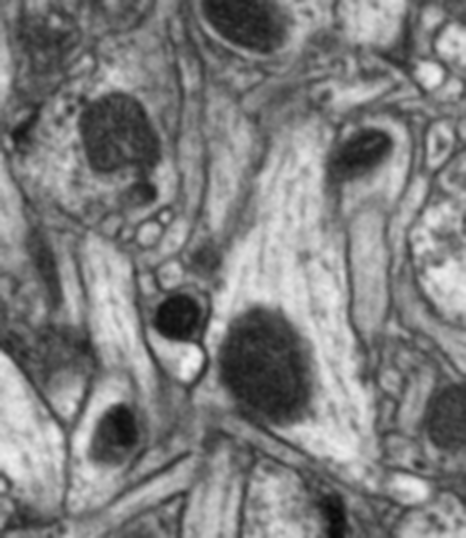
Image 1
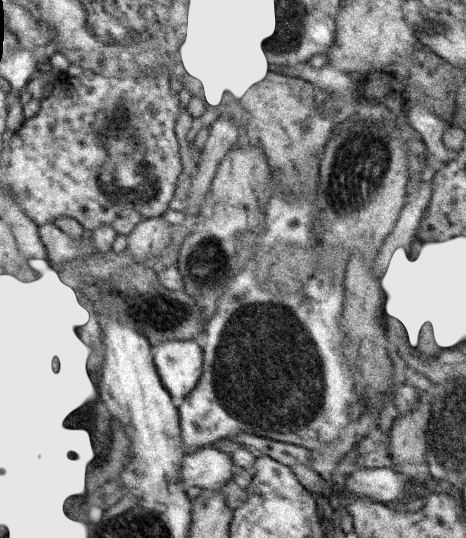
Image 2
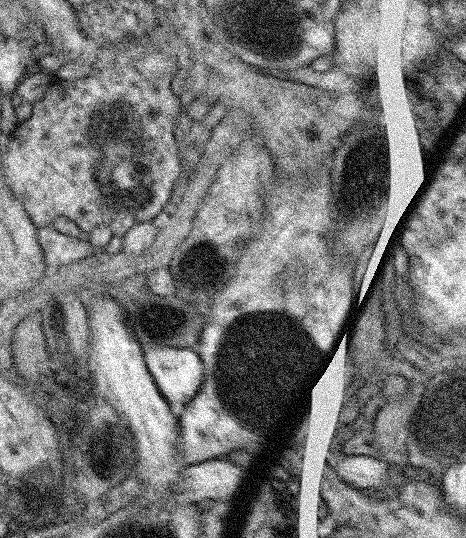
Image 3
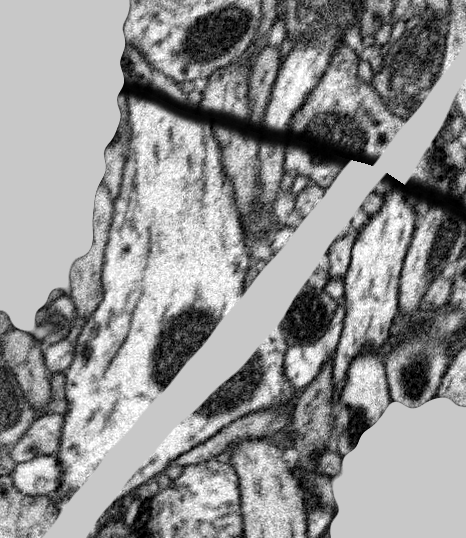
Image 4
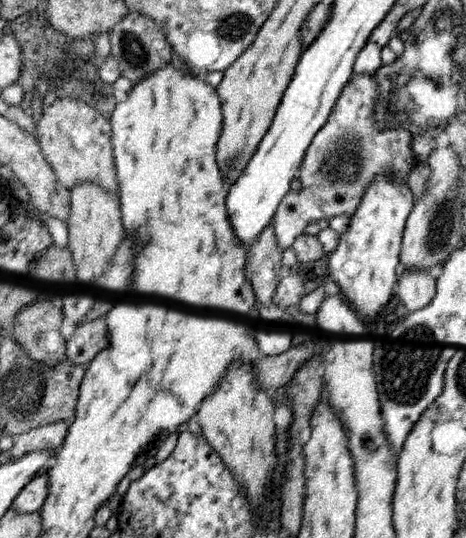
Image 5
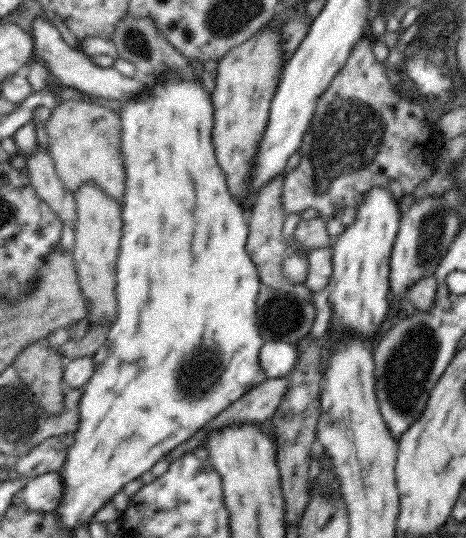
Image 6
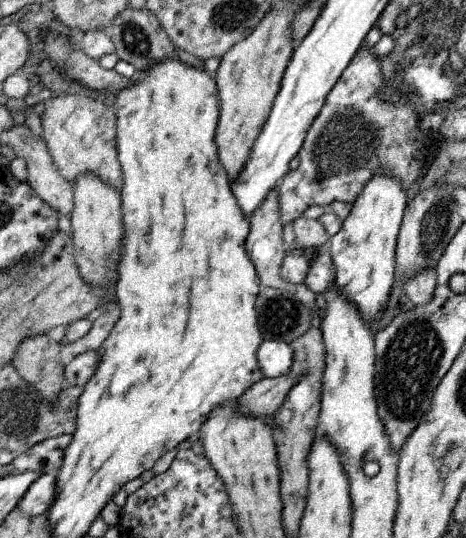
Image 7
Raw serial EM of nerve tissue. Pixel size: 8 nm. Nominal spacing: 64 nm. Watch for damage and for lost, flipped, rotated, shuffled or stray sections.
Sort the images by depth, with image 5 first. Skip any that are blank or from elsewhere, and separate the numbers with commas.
5, 7, 6, 4, 1, 3, 2

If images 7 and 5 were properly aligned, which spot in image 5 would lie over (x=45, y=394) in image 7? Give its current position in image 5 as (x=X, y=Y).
(x=46, y=373)

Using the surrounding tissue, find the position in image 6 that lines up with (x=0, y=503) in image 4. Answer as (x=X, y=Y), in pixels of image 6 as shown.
(x=13, y=517)

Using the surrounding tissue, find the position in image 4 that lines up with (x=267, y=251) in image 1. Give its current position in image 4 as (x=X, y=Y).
(x=189, y=232)

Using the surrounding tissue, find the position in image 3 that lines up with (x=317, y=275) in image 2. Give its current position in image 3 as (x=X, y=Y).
(x=324, y=284)

